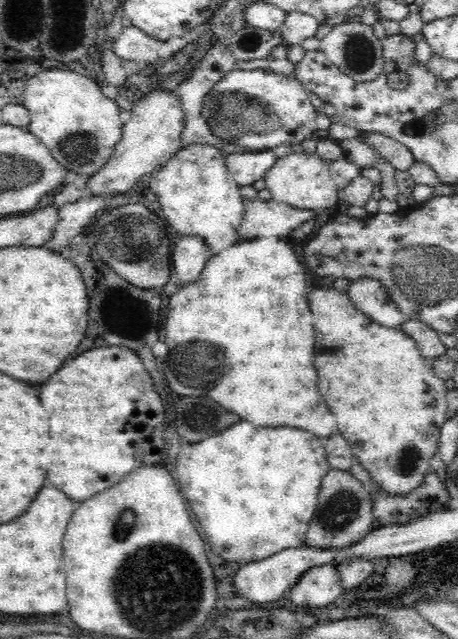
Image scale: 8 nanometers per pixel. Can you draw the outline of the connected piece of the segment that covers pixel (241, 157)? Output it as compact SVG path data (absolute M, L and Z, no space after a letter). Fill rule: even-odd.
M261 148L259 151L225 152L228 175L239 185L252 185L264 175L280 157L281 150Z

